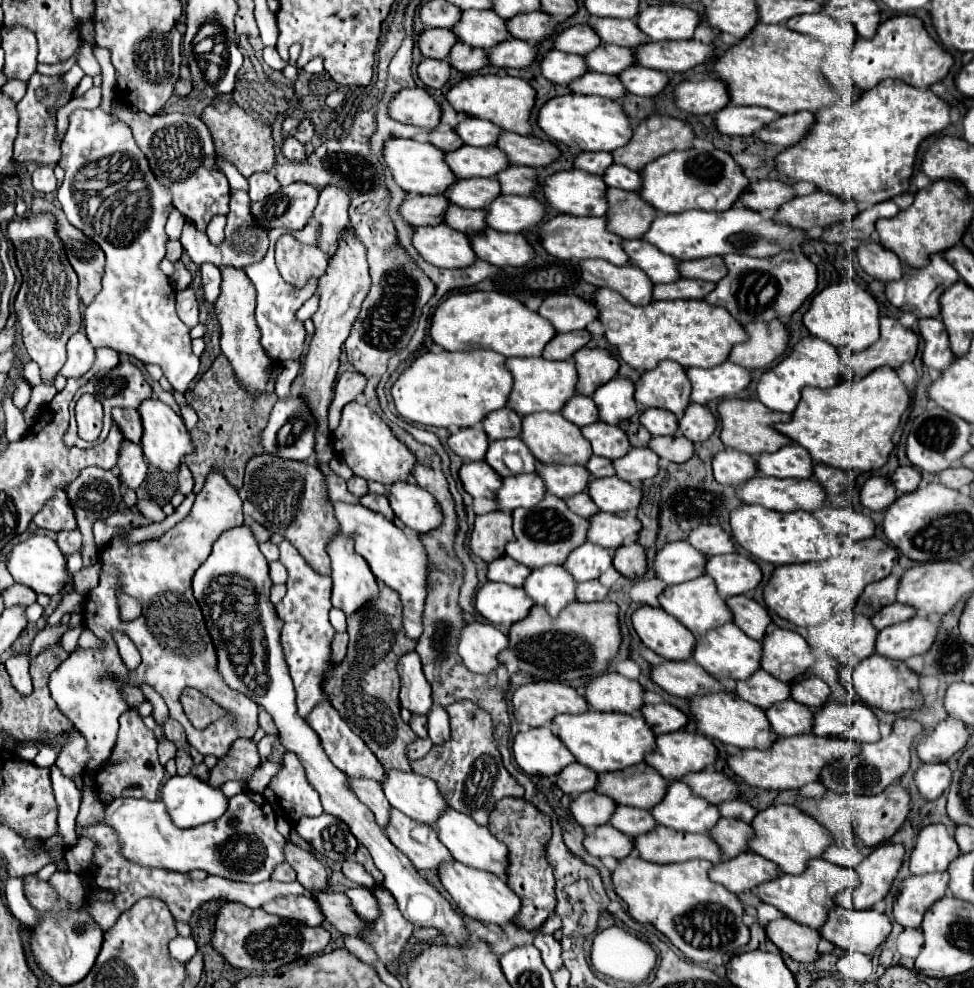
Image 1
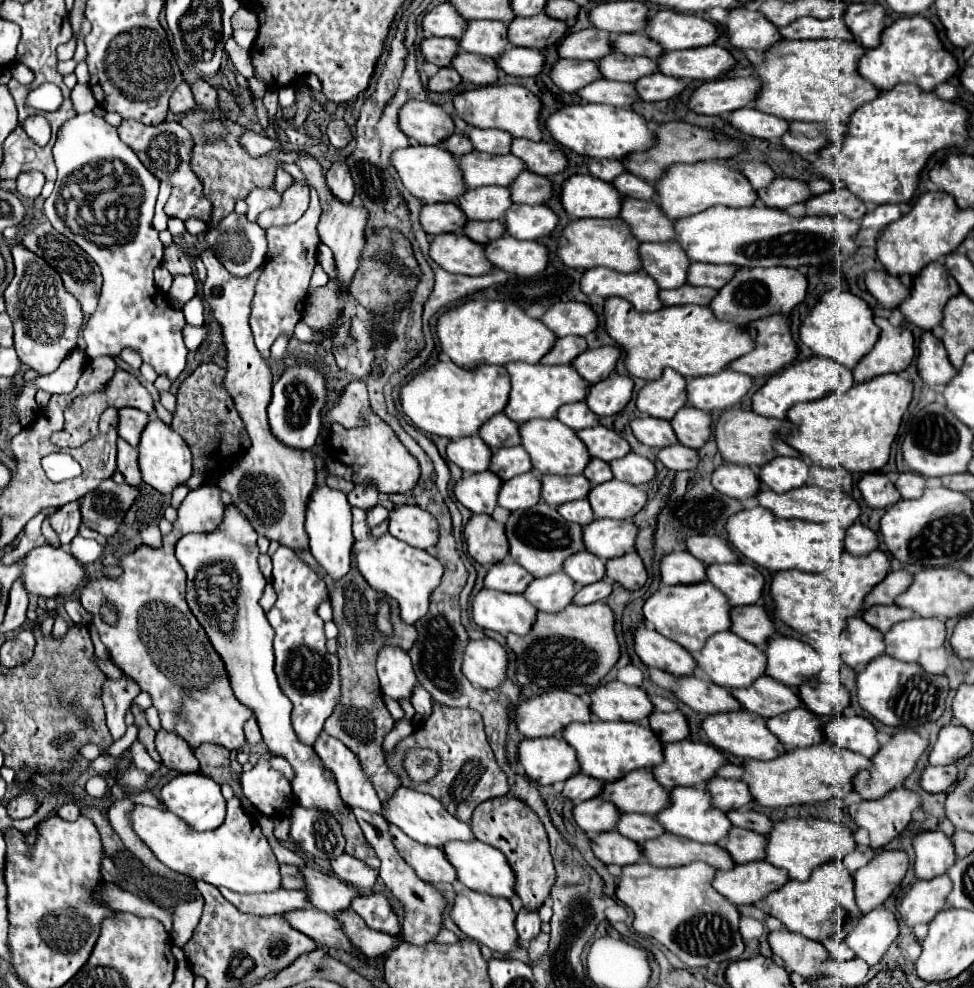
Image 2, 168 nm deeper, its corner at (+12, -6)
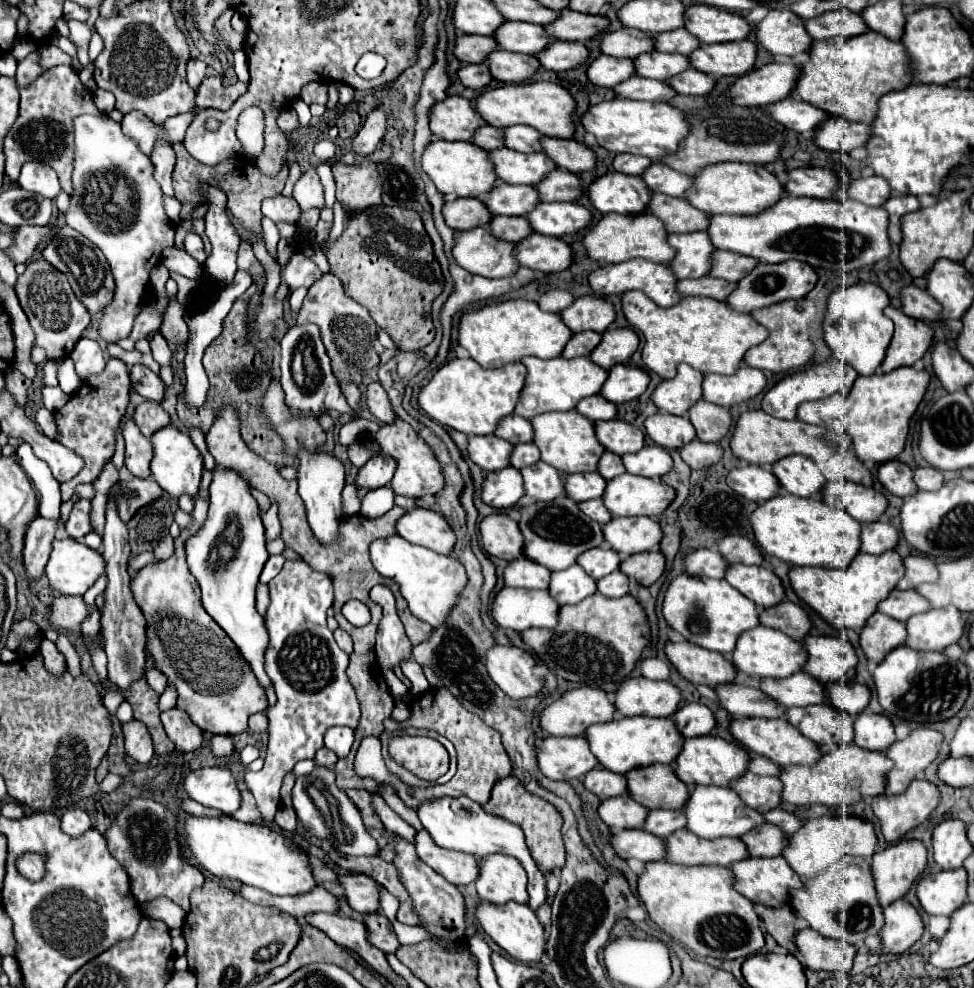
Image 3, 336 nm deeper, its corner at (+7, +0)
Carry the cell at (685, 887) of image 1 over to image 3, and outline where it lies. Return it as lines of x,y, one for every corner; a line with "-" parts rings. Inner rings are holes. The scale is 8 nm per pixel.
662,859
646,863
644,873
638,877
638,897
650,919
694,955
718,959
750,957
764,947
764,935
758,927
752,901
742,897
732,883
734,875
728,867
686,867

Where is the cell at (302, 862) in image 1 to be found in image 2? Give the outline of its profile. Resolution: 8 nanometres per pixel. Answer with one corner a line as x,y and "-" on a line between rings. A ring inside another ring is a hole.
301,869
301,873
307,879
305,889
309,891
309,903
325,913
335,915
339,911
347,911
351,907
351,901
359,897
359,891
353,885
339,881
337,877
315,869

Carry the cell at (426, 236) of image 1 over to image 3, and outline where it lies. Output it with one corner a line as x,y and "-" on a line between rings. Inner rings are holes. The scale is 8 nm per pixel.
474,227
470,231
458,233
452,255
466,271
490,279
508,277
518,269
514,259
514,243
488,239
486,227

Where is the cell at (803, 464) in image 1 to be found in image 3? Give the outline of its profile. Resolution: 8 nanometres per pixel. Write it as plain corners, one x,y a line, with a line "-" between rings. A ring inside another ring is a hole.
788,455
772,465
780,485
796,497
812,497
826,483
822,471
806,455

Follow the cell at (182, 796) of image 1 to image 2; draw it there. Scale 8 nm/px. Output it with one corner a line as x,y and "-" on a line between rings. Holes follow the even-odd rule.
181,773
175,779
171,779
161,789
161,801
171,813
187,821
197,831
215,829
225,821
225,799
221,795
221,789
211,777
201,775
201,773

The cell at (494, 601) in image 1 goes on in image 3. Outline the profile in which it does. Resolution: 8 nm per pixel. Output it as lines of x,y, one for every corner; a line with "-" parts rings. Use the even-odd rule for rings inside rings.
504,587
492,601
492,619
498,627
524,631
532,627
554,627
558,603
546,591

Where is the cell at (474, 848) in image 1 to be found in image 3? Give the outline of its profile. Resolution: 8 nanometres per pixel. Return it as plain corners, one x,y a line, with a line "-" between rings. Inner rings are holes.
494,853
490,857
478,857
478,877
474,881
476,891
480,899
504,905
508,901
518,901
518,903
528,903
528,893
526,893
526,871
522,863
516,857
504,855
504,853

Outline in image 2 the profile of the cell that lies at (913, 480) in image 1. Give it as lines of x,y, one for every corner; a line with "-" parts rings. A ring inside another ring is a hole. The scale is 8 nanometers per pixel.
901,473
895,481
895,487
899,489
903,499
917,499
923,495
925,477
921,477
917,473

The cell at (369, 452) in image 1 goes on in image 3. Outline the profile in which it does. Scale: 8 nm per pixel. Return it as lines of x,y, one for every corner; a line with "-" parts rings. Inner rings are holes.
396,417
394,423
380,425
378,433
366,433
364,445
372,451
372,455
388,455
388,457
396,459
398,467
396,467
394,479
388,485
396,495
406,495
406,497
416,499
416,497
424,497
424,495
434,495
444,487
444,477
442,477
440,465
438,465
432,449
400,417

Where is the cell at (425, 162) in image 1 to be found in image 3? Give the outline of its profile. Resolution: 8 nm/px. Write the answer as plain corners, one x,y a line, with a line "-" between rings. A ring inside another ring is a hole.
432,141
422,153
420,167
446,199
482,197
496,183
496,175
492,171
490,161
488,161
488,153
484,149
472,145
472,143

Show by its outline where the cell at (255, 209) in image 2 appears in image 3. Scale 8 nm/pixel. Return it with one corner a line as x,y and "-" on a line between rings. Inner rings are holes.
270,197
266,201
262,201
262,215
266,215
268,219
276,221
288,221
288,223
296,223
300,217
300,207
294,201
294,197

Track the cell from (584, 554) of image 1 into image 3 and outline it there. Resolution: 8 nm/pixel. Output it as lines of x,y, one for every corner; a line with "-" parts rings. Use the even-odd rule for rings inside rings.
594,547
584,551
576,563
592,577
592,579
602,579
604,575
610,575
620,567
620,555
612,549
606,547

